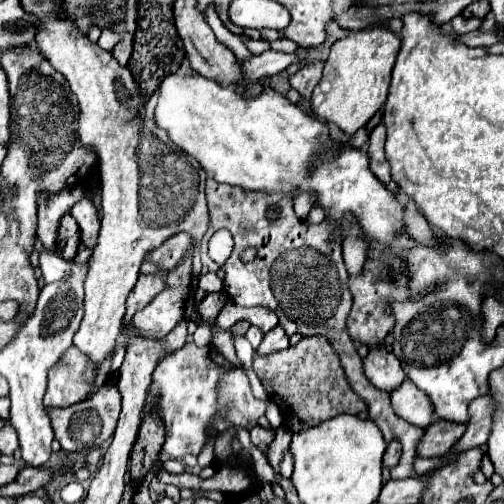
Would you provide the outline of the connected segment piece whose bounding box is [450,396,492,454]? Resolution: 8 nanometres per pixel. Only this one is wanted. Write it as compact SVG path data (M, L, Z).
M480 396L476 400L472 400L468 406L468 412L470 412L468 428L466 428L464 436L450 450L452 454L460 454L460 452L466 452L470 448L484 446L488 440L490 426L492 426L492 402L490 402L490 398Z

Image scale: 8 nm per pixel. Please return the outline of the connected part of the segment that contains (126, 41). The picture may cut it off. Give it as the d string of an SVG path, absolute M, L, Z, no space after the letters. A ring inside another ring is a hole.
M124 34L122 42L116 44L116 48L112 50L112 56L114 56L122 66L126 66L130 54L132 54L132 34Z

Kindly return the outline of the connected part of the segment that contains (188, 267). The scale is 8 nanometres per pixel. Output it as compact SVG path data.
M192 240L192 248L188 250L188 254L184 256L184 262L180 262L180 266L172 268L166 276L166 288L142 310L138 310L134 316L132 316L132 322L130 322L130 328L134 330L136 336L142 336L142 338L166 338L168 332L172 332L178 322L182 322L186 316L184 316L184 304L186 304L186 298L190 296L190 290L192 290L192 254L194 254L194 240Z

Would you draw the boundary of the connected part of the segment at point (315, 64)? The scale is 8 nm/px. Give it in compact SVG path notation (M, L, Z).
M312 60L312 66L302 66L296 74L290 76L290 86L294 90L298 90L302 94L302 98L310 100L314 86L322 78L322 68L324 68L322 60Z

